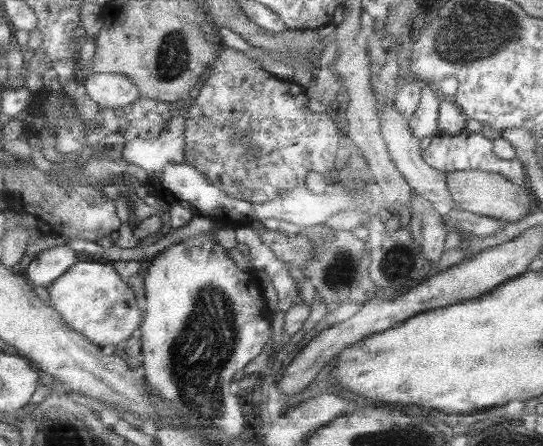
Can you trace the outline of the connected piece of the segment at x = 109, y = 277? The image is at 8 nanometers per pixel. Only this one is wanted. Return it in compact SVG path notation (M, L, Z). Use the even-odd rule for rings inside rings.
M78 260L61 278L57 278L51 287L47 288L50 296L50 304L63 315L71 328L84 334L91 342L111 350L117 344L129 340L133 332L141 330L141 310L135 298L135 292L131 286L125 284L125 280L119 276L115 266L111 263L95 260Z

